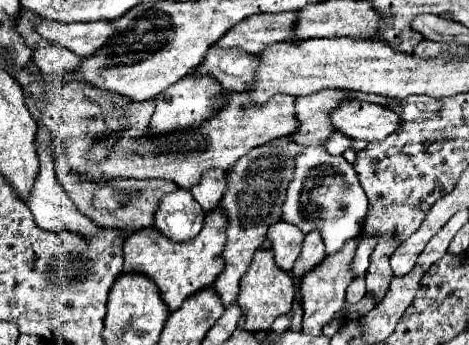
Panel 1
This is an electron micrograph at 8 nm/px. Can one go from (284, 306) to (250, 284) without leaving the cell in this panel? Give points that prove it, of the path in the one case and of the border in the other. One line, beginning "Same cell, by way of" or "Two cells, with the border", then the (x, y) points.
Same cell, by way of (266, 297)

